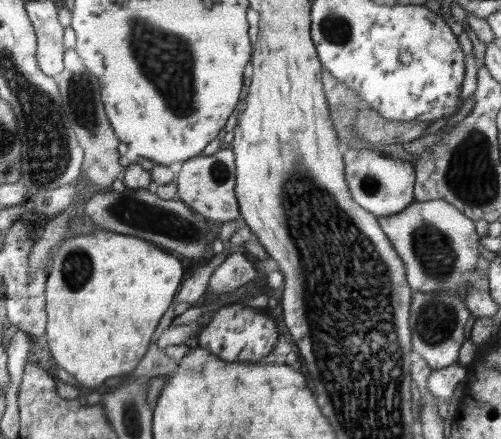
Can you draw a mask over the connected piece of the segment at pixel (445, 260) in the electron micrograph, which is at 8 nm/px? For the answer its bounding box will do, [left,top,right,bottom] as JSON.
[378,200,481,295]

